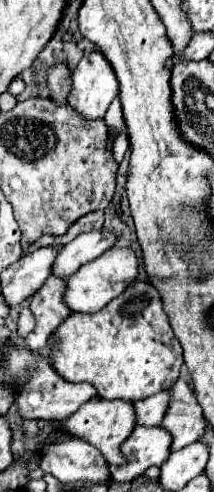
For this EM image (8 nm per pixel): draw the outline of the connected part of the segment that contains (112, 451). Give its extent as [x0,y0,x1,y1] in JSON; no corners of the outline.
[53,397,135,465]

